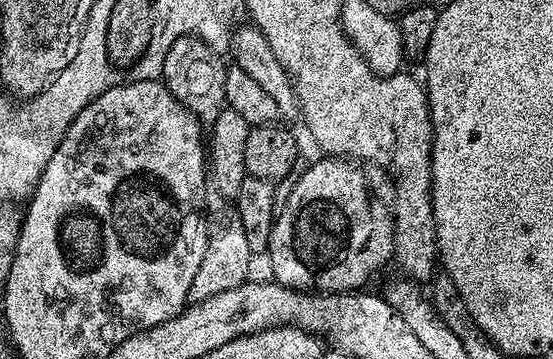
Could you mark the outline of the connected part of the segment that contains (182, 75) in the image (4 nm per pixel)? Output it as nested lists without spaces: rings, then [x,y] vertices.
[[[187,35],[176,39],[168,55],[164,55],[164,71],[161,82],[167,91],[178,100],[189,112],[198,118],[203,126],[213,126],[216,118],[227,108],[226,92],[224,91],[224,79],[228,68],[223,54],[212,51],[208,43],[204,43],[198,37]]]

